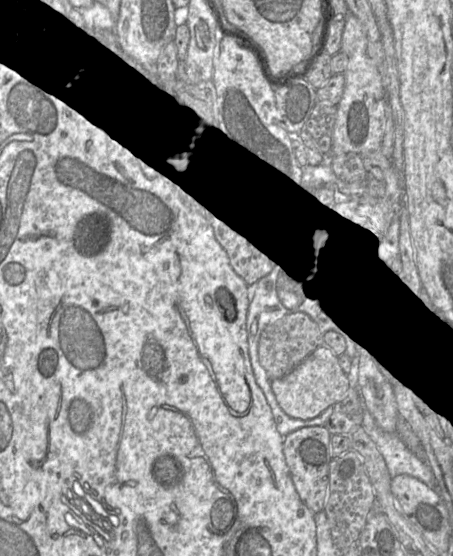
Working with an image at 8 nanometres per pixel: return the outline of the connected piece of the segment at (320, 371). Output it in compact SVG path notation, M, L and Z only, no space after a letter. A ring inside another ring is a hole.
M325 344L316 348L295 369L282 378L271 379L271 387L279 407L295 419L313 419L329 406L339 402L349 390L349 379L339 364L338 356Z

